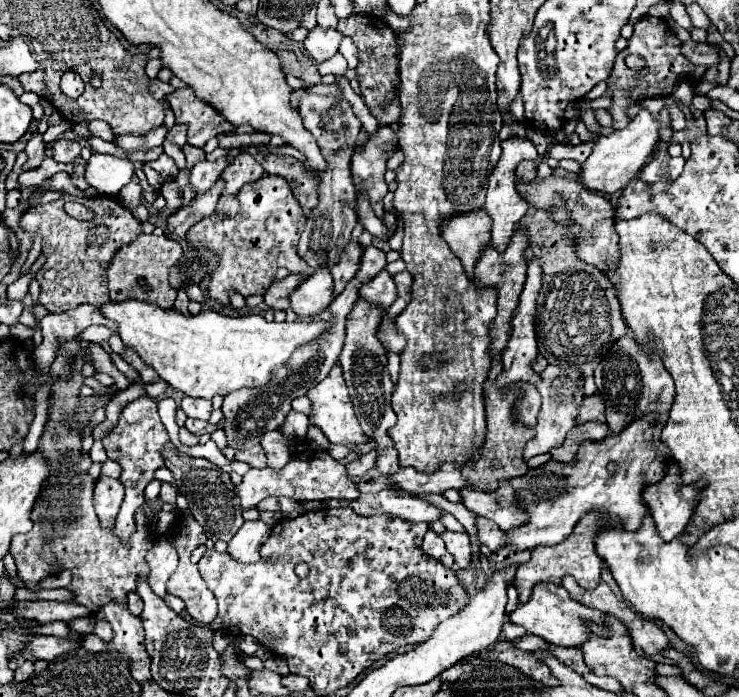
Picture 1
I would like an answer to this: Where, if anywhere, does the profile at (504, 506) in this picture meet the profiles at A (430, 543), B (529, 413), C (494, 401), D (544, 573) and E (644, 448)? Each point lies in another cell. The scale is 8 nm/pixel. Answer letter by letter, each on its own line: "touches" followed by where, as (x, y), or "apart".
A: apart
B: apart
C: touches (487, 491)
D: apart
E: touches (520, 506)

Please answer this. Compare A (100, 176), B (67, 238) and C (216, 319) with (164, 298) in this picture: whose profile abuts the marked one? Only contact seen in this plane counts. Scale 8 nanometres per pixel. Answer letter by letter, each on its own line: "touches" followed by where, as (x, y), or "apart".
A: apart
B: touches (110, 261)
C: touches (142, 300)

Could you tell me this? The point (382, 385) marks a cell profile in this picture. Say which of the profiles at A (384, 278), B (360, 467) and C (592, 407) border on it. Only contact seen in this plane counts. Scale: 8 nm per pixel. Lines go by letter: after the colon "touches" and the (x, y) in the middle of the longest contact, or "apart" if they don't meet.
A: touches (371, 303)
B: touches (375, 458)
C: apart

